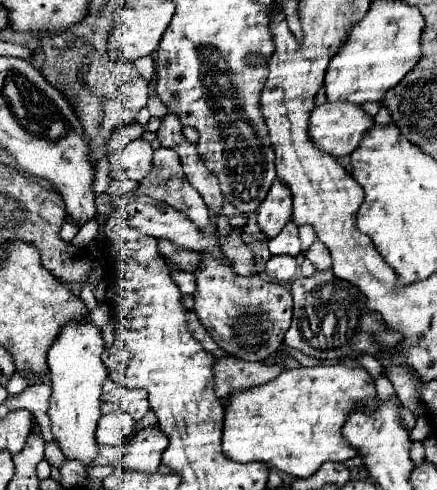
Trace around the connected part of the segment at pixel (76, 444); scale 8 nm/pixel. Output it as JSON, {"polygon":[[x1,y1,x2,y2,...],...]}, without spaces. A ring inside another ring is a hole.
{"polygon":[[90,318,68,320,60,332,58,340,48,350,48,374,50,374,50,408,48,416,52,420,52,432,56,442,66,458,76,458,86,466,96,456,96,424,100,414,100,390,104,380,108,378,108,370,104,368,100,356,104,352,104,340,100,330]]}

